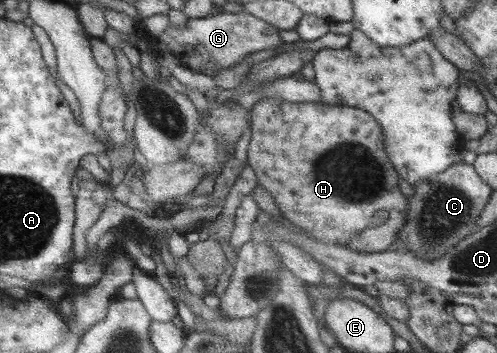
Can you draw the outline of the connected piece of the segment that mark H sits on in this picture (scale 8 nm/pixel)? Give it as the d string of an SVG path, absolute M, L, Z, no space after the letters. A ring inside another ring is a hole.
M262 98L258 100L249 111L251 135L247 146L247 165L252 168L256 175L257 185L272 196L274 203L279 209L282 218L288 220L297 228L305 230L314 239L327 244L342 244L356 252L381 252L393 249L396 246L399 235L397 233L406 223L407 198L402 195L398 188L398 175L388 160L388 154L384 152L384 138L382 138L380 126L376 120L364 110L332 104L300 102L292 103L280 98ZM376 211L384 211L386 219L380 225L372 225L370 221Z

